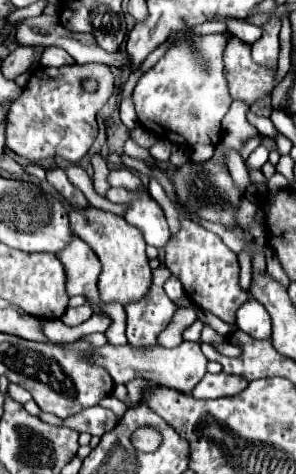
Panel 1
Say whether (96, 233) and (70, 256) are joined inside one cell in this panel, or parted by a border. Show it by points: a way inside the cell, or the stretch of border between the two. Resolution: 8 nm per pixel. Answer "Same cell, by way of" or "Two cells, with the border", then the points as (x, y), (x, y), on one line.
Two cells, with the border (72, 234), (78, 235), (83, 241), (86, 241), (87, 245), (93, 249), (95, 255), (99, 258), (102, 269), (98, 278), (98, 292), (102, 302)

